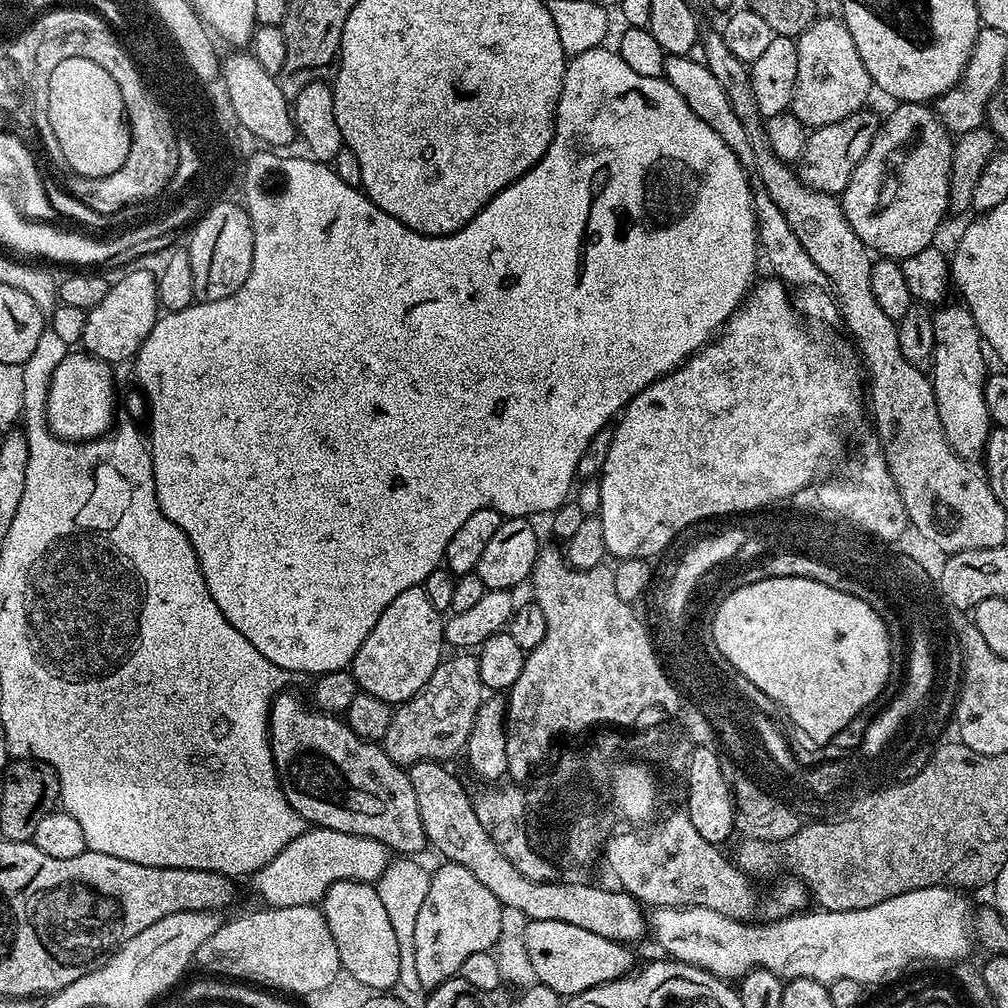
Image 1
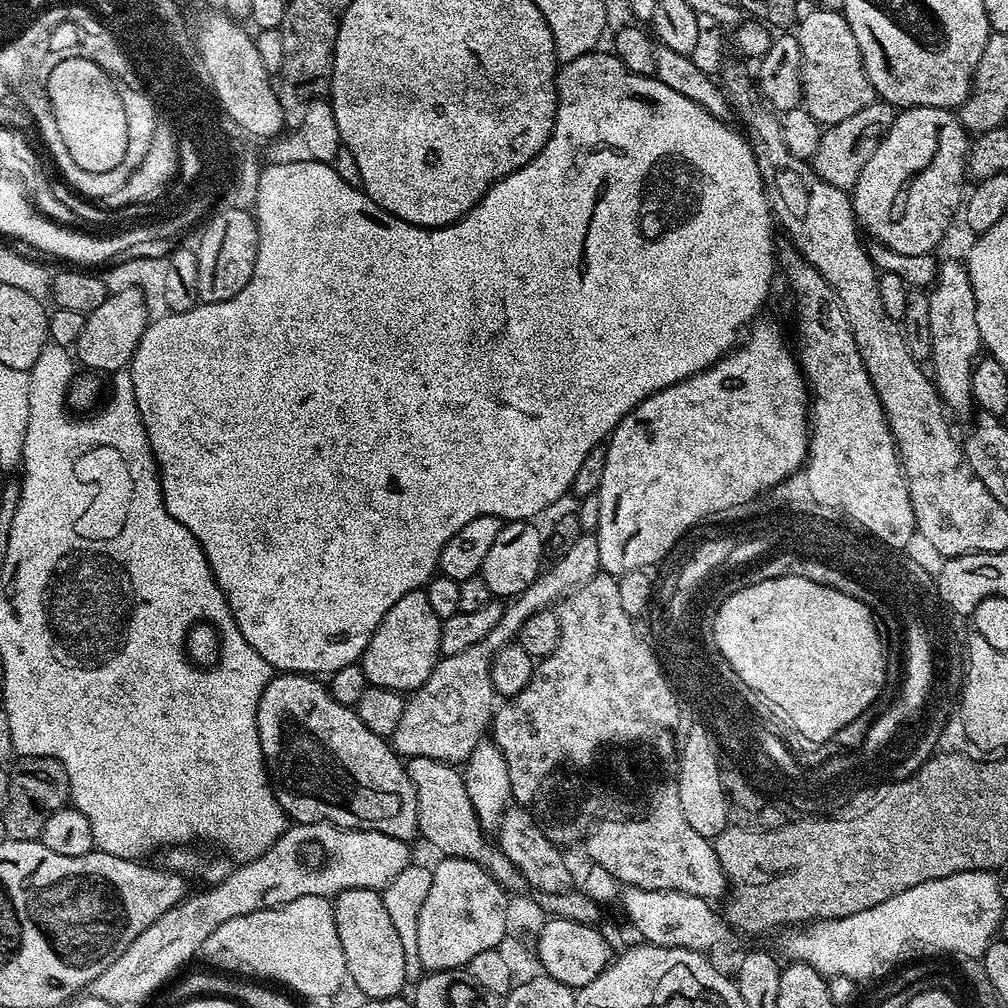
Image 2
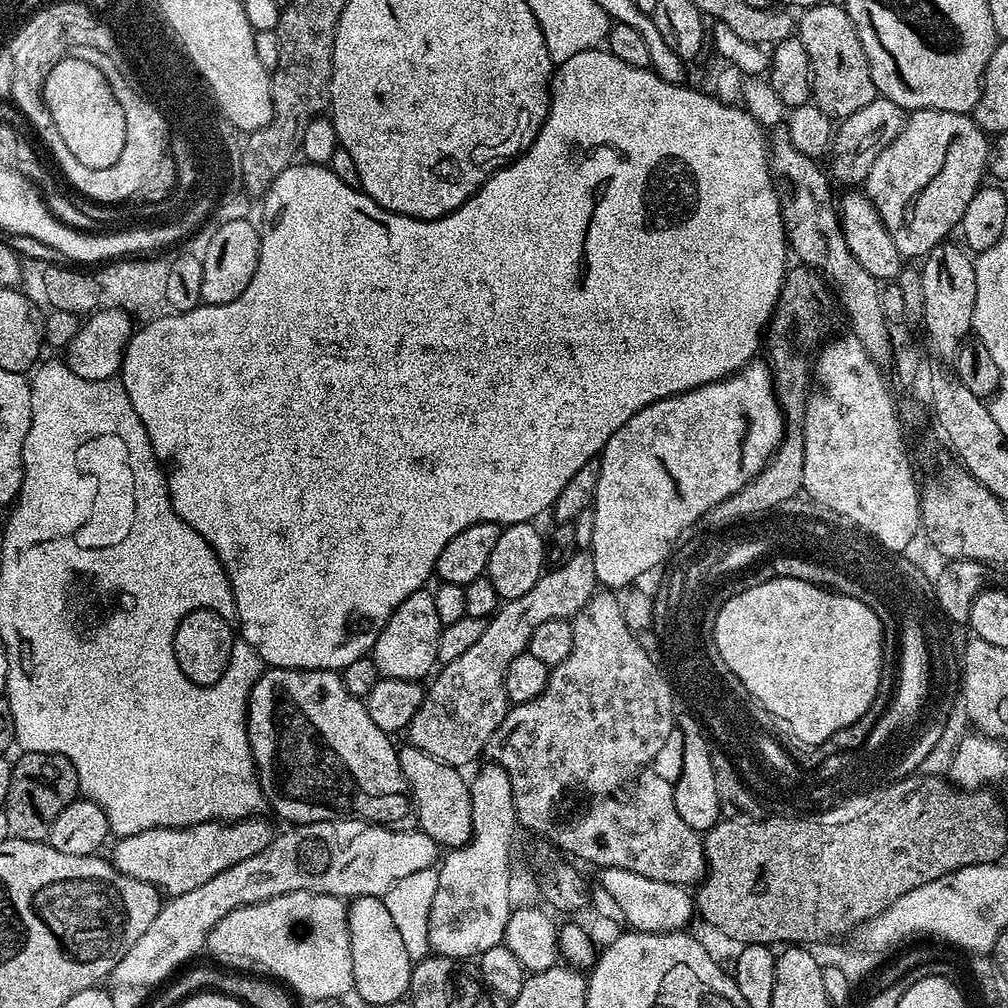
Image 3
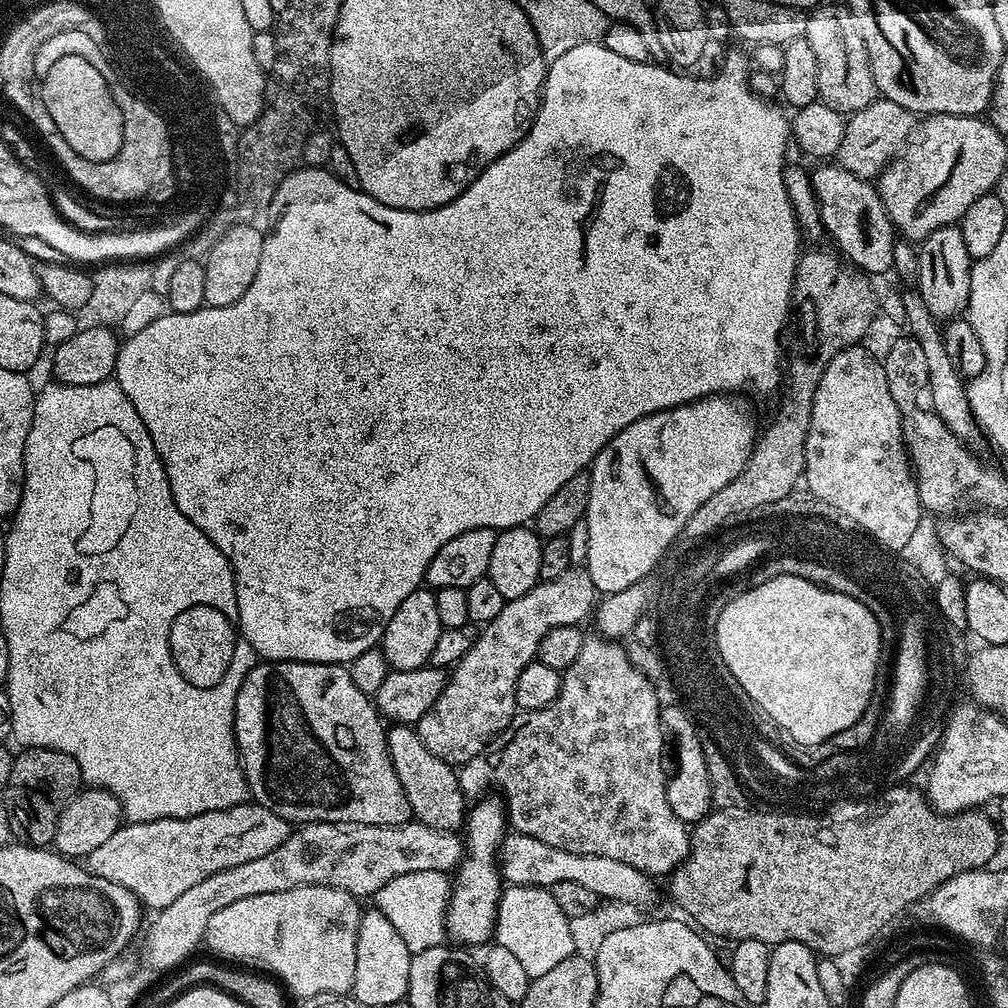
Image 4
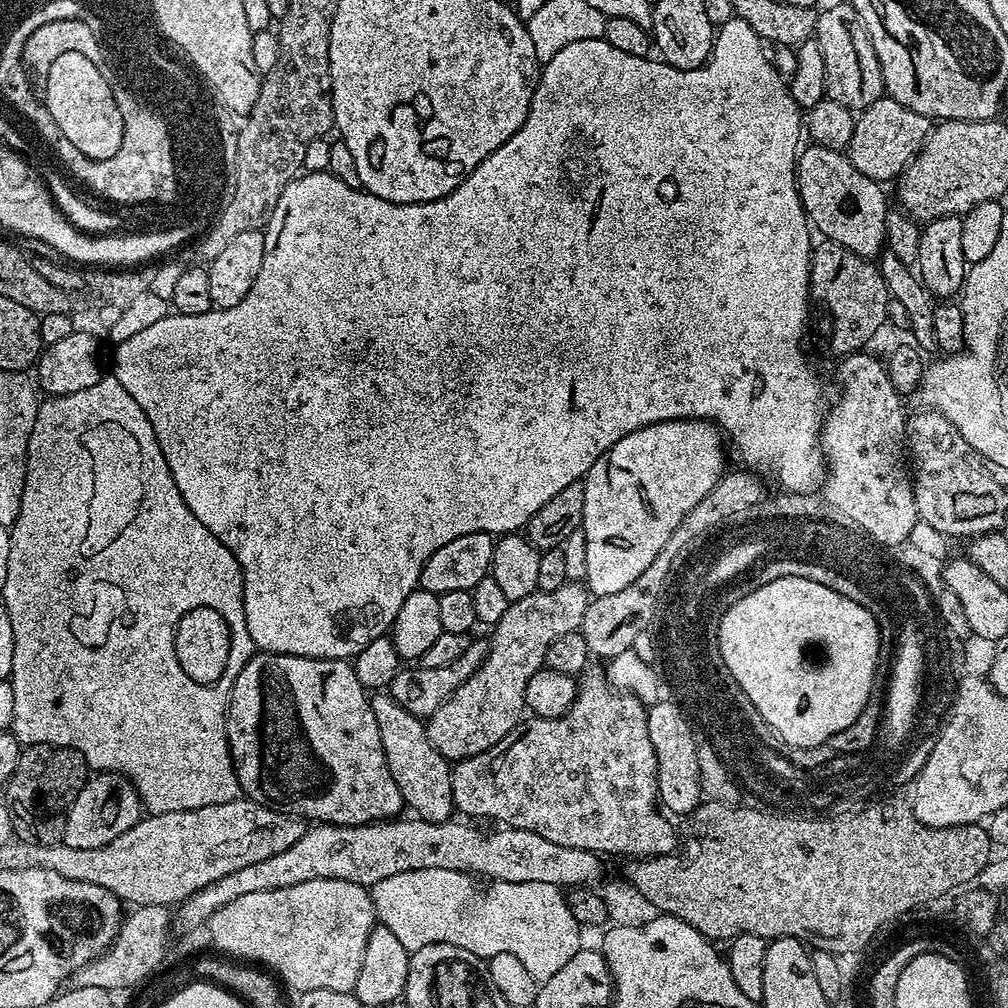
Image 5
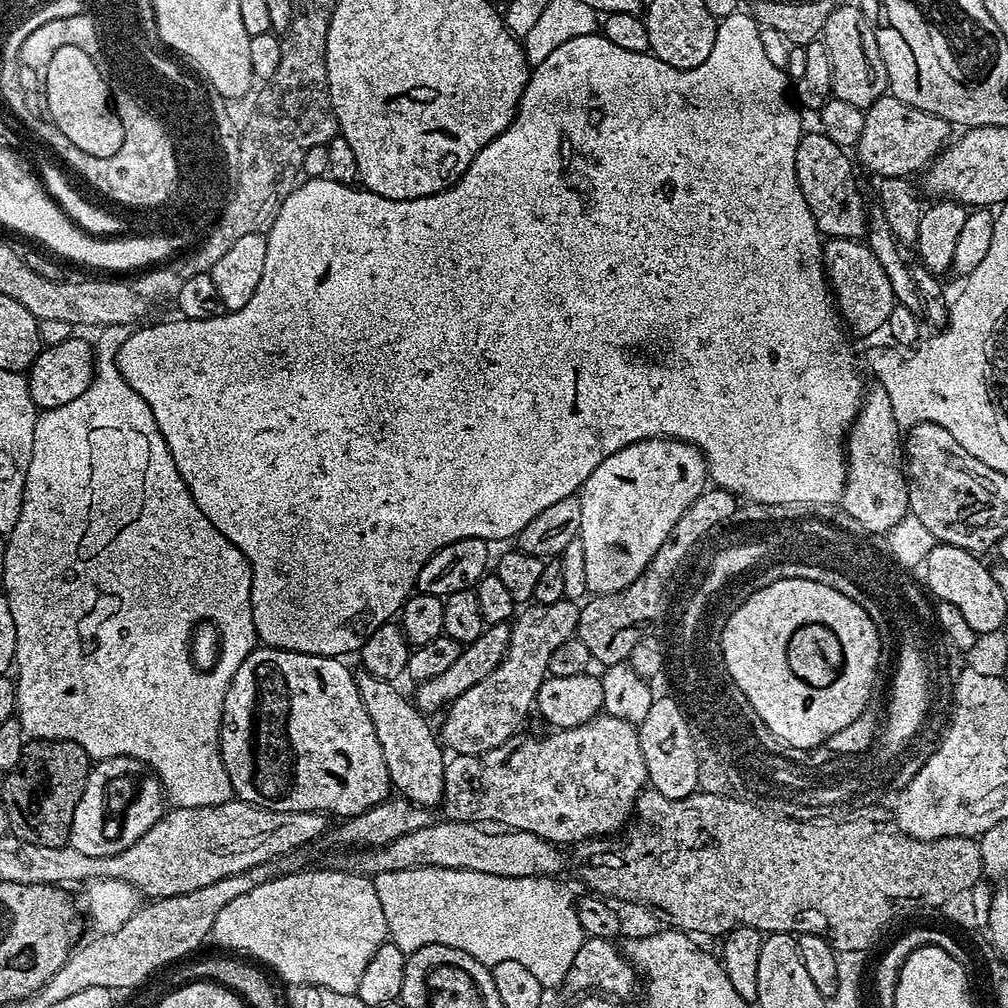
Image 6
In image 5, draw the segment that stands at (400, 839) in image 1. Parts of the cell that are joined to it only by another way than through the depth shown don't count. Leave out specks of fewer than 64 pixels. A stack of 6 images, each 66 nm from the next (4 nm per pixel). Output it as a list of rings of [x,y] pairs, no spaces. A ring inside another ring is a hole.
[[[257,651],[246,662],[246,666],[242,666],[228,699],[228,749],[236,767],[241,793],[249,800],[270,804],[290,816],[299,816],[305,821],[321,824],[374,824],[399,817],[403,813],[400,811],[405,811],[402,790],[398,790],[398,782],[394,782],[386,766],[386,754],[382,750],[382,738],[378,734],[378,718],[374,718],[369,693],[362,682],[358,682],[356,669],[348,660],[279,656],[273,652]]]

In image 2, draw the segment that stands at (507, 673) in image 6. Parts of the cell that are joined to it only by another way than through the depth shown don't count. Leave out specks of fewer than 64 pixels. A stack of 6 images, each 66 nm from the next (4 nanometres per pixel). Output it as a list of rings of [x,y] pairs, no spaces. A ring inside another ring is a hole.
[[[582,534],[564,556],[553,559],[541,571],[532,585],[521,596],[515,597],[505,607],[502,618],[494,630],[482,642],[462,650],[462,654],[441,656],[432,667],[430,678],[422,687],[407,697],[398,730],[390,738],[396,755],[401,758],[434,758],[453,766],[463,765],[470,758],[474,746],[485,739],[498,704],[498,697],[492,679],[490,666],[499,648],[505,648],[519,637],[522,626],[534,613],[543,608],[559,605],[565,596],[580,588],[601,571],[598,558],[598,538],[594,534]]]

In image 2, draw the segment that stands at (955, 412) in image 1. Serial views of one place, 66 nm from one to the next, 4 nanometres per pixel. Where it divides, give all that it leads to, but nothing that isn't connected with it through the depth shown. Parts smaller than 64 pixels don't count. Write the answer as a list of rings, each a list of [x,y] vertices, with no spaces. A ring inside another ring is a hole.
[[[948,260],[936,269],[936,281],[930,285],[929,330],[926,340],[932,343],[932,368],[936,391],[944,401],[945,409],[968,412],[974,408],[972,398],[972,365],[981,355],[982,341],[978,330],[974,290],[970,286],[970,274],[963,263]]]

